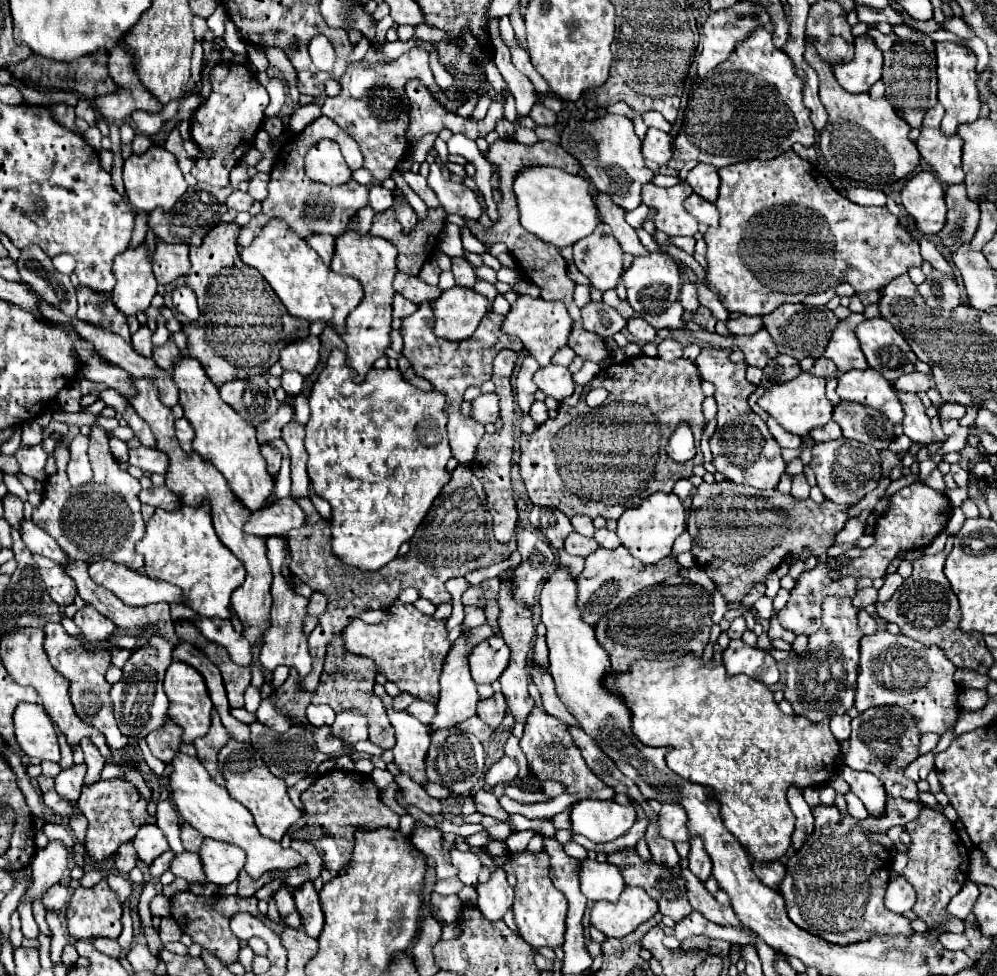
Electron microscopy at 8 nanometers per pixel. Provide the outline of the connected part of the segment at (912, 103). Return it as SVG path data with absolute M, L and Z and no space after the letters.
M913 32L907 38L897 38L891 52L885 54L885 68L883 68L885 98L891 102L895 112L911 128L921 128L925 112L937 104L937 72L935 72L935 68L937 68L935 42L921 32Z

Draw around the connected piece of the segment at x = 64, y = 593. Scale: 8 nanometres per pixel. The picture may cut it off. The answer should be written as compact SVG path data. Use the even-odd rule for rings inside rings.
M35 556L35 562L37 562L37 568L41 572L41 578L43 578L53 602L57 602L59 606L73 604L73 600L77 596L77 586L67 576L67 572L61 566L55 566L55 562L51 562L49 558Z

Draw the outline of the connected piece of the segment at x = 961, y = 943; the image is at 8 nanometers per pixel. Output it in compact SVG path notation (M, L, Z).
M945 932L945 934L939 936L939 942L947 950L963 950L967 946L967 938L963 938L963 934L949 934L949 932Z

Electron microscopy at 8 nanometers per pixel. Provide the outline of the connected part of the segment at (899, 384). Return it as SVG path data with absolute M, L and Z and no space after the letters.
M911 372L911 374L903 374L899 380L895 380L893 384L897 390L901 392L927 392L931 388L931 376L921 374L921 372Z

